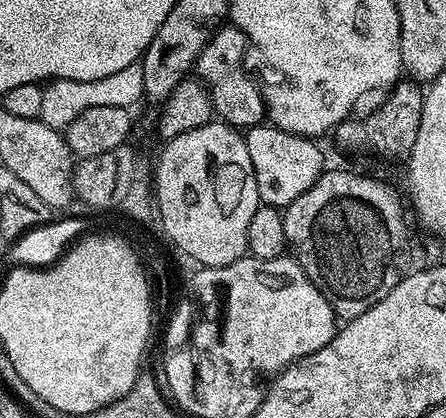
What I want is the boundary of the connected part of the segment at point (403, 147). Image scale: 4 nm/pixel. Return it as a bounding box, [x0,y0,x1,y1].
[334,79,425,162]

